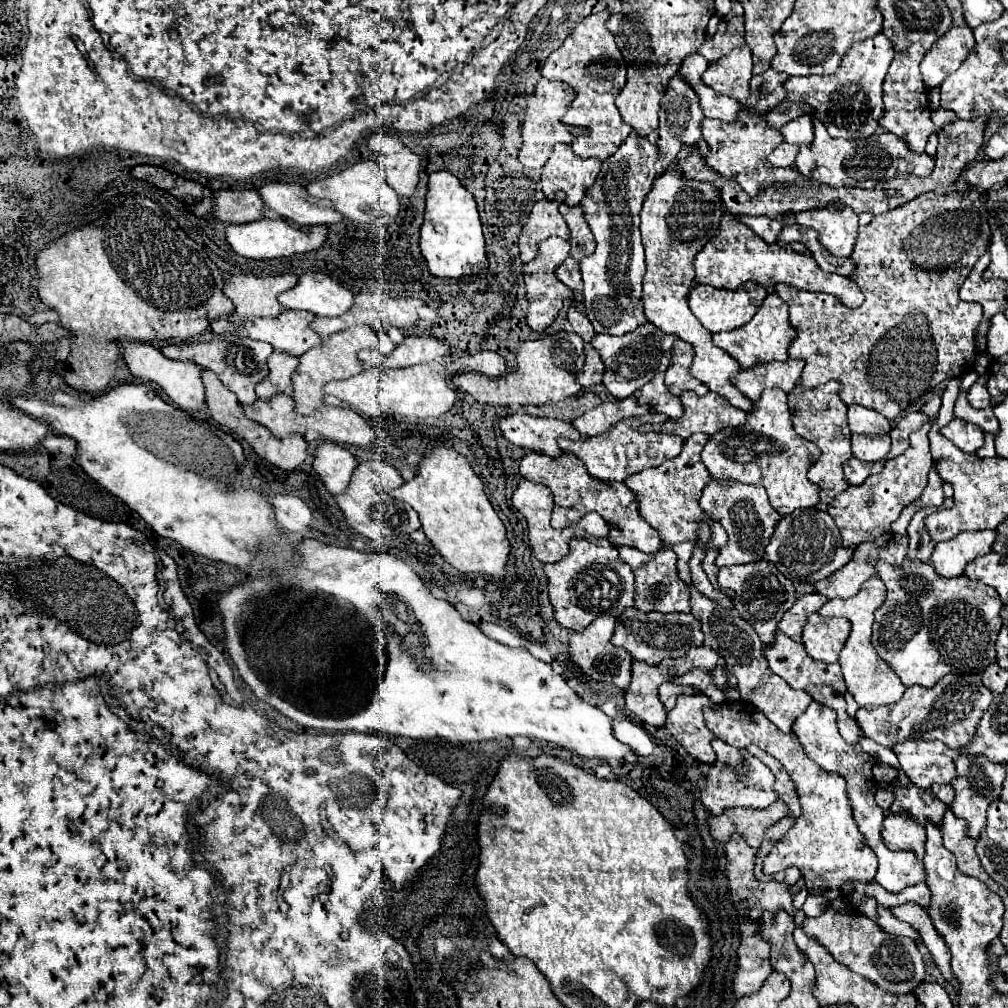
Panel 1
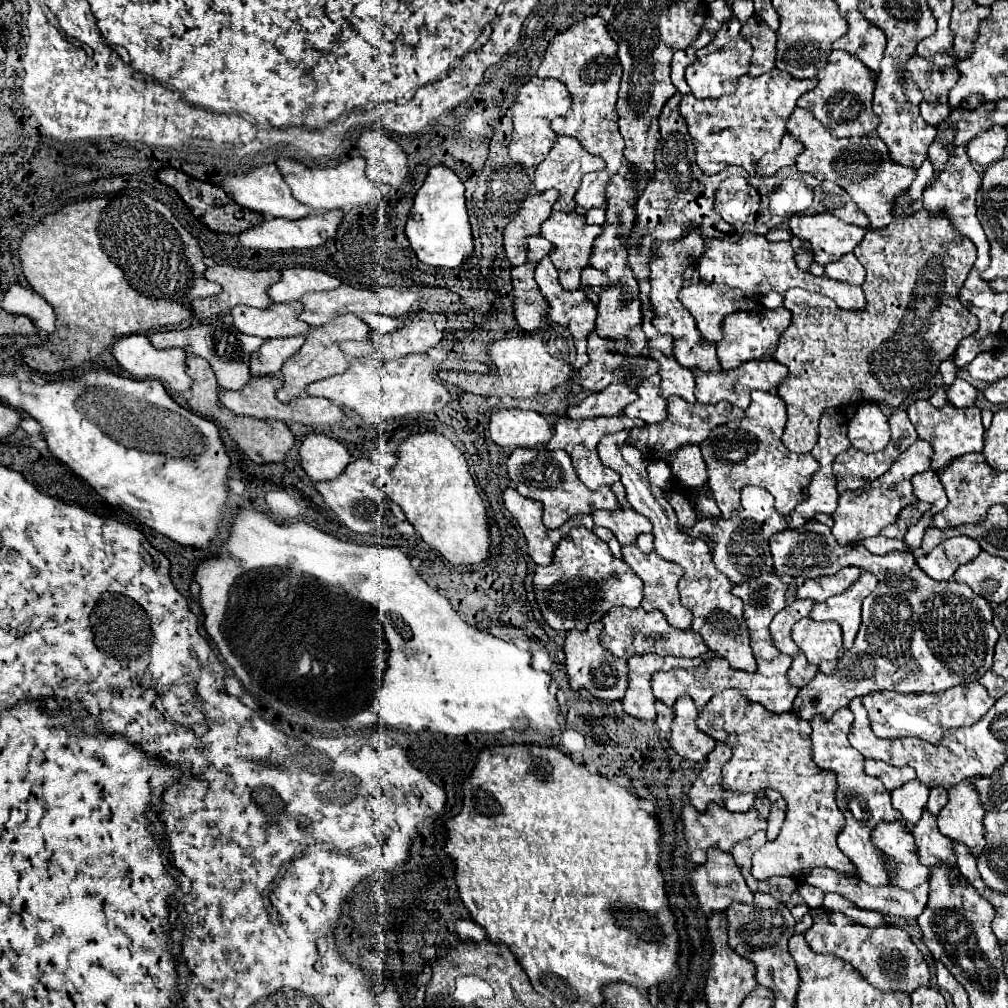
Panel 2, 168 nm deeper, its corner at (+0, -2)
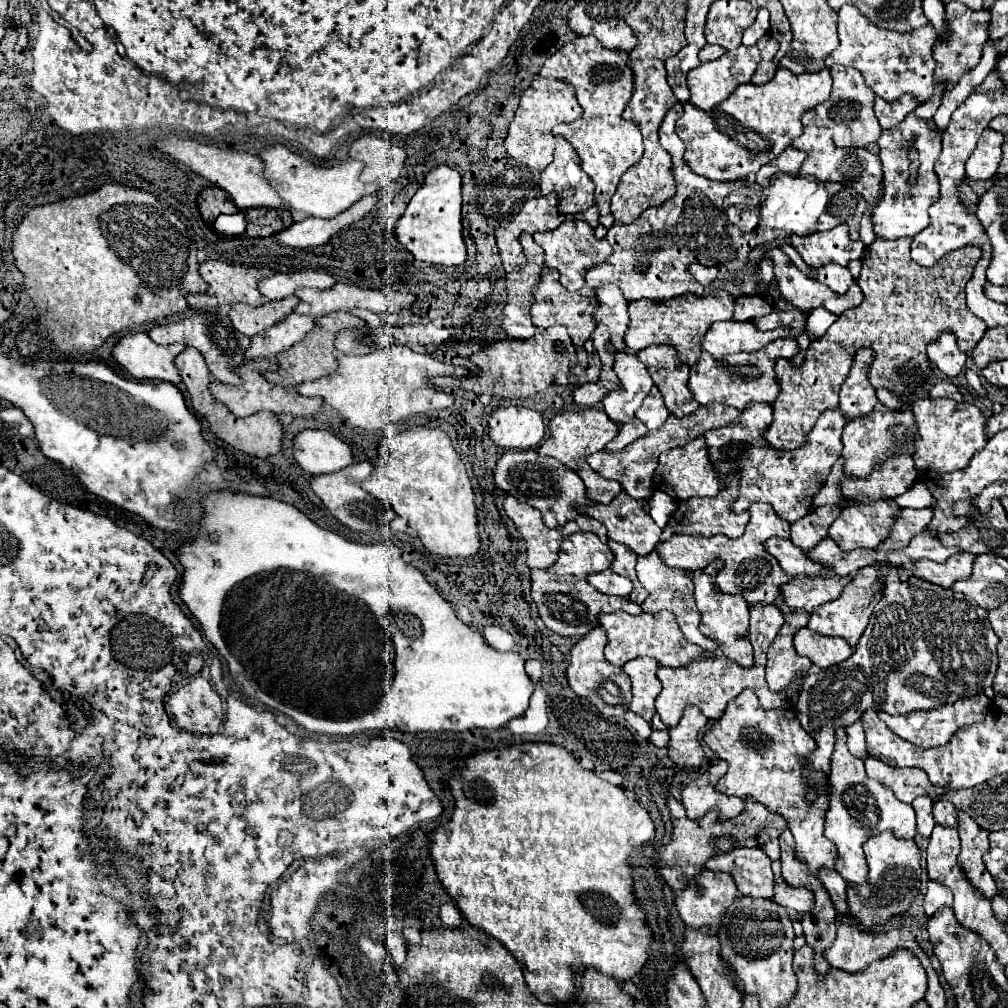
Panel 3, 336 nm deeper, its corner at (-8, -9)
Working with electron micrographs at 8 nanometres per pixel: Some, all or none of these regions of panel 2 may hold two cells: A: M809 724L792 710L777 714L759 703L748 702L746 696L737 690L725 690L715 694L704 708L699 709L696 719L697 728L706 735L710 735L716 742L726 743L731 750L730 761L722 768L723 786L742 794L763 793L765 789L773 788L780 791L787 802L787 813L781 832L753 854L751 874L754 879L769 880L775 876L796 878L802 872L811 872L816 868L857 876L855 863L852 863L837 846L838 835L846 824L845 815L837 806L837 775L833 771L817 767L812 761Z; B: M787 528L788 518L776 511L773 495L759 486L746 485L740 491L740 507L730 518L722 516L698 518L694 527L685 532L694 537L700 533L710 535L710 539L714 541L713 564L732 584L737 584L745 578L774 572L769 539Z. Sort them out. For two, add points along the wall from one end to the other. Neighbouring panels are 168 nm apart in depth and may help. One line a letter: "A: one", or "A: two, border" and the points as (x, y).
A: one
B: one

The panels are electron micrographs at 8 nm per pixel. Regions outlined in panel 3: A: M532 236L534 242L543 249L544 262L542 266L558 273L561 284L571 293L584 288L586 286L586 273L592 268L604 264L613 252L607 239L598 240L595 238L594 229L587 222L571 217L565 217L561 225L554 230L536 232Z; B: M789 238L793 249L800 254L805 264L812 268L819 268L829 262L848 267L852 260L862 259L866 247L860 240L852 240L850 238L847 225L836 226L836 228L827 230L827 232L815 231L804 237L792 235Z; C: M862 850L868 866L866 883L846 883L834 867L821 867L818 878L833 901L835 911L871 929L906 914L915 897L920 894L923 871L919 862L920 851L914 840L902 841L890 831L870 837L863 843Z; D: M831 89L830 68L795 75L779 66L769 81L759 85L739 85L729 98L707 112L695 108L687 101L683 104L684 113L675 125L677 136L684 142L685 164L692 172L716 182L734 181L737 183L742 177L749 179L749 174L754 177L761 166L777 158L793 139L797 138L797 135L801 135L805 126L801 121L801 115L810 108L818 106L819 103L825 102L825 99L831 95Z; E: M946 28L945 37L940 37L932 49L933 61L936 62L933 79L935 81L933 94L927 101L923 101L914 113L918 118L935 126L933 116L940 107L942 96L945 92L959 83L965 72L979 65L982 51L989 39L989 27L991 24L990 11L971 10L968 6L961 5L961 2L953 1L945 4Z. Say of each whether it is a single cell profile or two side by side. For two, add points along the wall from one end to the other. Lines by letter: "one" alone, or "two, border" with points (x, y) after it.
A: one
B: one
C: two, border (847, 883), (845, 886), (846, 914)
D: one
E: one

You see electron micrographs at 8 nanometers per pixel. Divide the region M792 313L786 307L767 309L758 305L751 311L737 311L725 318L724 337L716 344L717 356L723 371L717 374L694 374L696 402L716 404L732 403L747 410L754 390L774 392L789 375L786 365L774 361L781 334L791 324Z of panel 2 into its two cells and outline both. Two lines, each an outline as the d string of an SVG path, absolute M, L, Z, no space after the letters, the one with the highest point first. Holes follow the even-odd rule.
M760 304L751 311L737 311L737 313L730 314L728 318L725 318L724 337L716 344L717 356L722 369L730 371L755 359L774 359L781 334L791 324L791 320L791 310L784 306L767 309Z
M774 359L752 360L730 371L719 371L717 374L694 374L696 384L696 402L716 404L720 402L732 403L734 406L747 410L751 404L751 393L754 390L774 392L787 379L789 371L786 365Z

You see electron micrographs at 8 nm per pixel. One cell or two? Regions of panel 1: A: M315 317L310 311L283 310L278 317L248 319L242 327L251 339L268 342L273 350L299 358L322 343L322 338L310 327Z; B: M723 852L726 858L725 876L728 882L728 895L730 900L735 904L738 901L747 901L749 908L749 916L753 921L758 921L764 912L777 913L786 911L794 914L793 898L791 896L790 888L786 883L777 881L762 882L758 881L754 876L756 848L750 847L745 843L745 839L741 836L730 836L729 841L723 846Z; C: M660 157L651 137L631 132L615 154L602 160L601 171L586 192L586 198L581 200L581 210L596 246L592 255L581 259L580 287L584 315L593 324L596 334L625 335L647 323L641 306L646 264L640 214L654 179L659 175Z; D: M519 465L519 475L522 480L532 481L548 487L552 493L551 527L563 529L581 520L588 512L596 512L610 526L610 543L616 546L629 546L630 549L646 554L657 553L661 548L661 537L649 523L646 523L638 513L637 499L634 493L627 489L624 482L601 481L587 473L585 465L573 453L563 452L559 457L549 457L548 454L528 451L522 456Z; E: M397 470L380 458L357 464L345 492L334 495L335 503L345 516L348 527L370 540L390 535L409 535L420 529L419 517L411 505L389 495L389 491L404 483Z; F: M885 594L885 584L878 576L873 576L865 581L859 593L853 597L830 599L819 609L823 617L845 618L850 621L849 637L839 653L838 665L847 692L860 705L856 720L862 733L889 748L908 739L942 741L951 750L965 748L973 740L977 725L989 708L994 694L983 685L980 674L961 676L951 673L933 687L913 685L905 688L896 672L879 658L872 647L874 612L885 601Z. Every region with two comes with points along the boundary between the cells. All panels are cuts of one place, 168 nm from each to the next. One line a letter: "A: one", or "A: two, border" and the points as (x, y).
A: one
B: one
C: one
D: one
E: one
F: two, border (905, 688), (900, 698), (890, 704), (860, 706)

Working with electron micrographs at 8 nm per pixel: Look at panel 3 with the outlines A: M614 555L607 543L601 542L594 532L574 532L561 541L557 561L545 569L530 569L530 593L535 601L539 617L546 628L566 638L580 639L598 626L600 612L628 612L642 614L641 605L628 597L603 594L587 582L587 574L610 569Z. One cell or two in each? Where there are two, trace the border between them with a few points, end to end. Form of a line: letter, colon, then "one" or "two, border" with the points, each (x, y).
A: one

